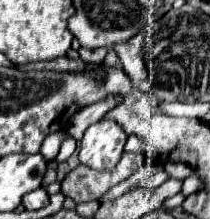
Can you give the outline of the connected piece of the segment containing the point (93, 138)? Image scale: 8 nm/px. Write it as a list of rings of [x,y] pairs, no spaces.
[[[100,119],[86,129],[80,143],[80,163],[104,171],[112,169],[124,151],[126,143],[124,129],[112,119]]]

